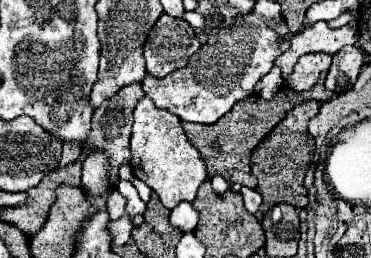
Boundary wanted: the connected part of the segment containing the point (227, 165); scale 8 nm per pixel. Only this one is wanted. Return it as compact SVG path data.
M321 76L319 82L311 90L297 92L297 90L291 90L289 86L281 86L279 92L275 94L275 98L271 98L271 100L259 98L259 94L251 94L251 98L237 102L219 122L215 122L215 124L183 122L183 128L185 128L187 136L191 138L191 142L195 142L195 146L199 148L199 152L207 164L209 178L223 176L227 180L227 184L255 188L257 180L249 168L249 158L251 158L253 148L263 140L263 136L267 132L271 132L275 128L275 124L279 124L285 118L285 114L291 108L295 108L297 104L307 102L307 100L317 100L319 104L323 104L323 102L331 100L331 96L333 94L325 88L325 76Z

